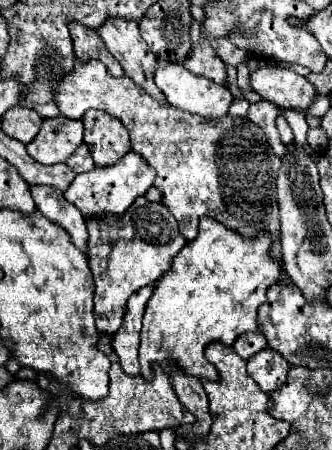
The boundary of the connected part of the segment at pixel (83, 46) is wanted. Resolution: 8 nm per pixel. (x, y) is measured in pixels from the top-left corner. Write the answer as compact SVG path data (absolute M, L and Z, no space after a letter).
M73 22L73 24L69 24L69 32L71 32L71 38L73 38L75 56L81 62L83 60L87 62L91 58L97 58L97 60L103 60L107 64L111 76L115 76L115 78L121 78L123 76L123 68L109 56L103 40L97 36L95 30L89 30L81 22Z

